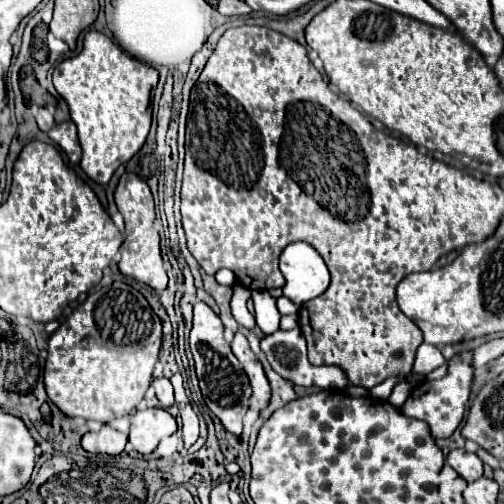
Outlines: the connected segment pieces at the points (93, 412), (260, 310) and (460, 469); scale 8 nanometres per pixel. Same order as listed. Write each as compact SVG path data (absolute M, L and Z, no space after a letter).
M114 281L108 287L92 291L84 303L80 303L72 315L52 333L48 341L48 359L44 367L44 383L50 401L68 417L94 419L108 423L117 417L117 427L108 425L128 437L130 416L128 413L142 401L150 381L152 369L162 345L162 323L152 311L144 295L122 281Z
M252 291L256 323L264 333L278 331L280 325L280 311L276 307L276 299L268 291Z
M454 449L448 453L446 463L468 483L476 481L482 477L482 461L476 453L466 451L466 449Z

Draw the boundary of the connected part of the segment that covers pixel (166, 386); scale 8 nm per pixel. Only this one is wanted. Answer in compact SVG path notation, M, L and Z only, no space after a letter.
M162 377L162 379L154 379L154 389L156 389L156 397L160 401L162 407L172 407L174 405L174 391L172 391L172 383L170 379Z

